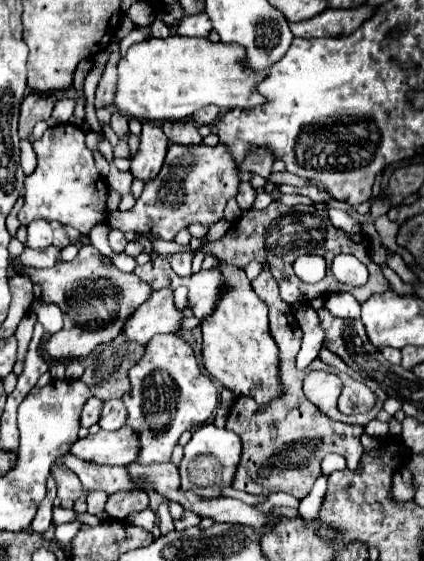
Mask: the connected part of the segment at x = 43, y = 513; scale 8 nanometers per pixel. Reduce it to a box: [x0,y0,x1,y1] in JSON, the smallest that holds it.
[31,477,57,533]

